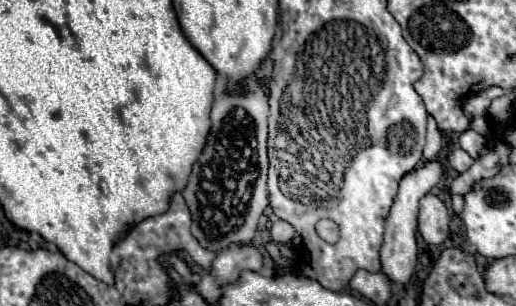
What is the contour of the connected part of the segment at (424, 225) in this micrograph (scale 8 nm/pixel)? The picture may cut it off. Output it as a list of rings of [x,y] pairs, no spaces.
[[[425,194],[419,202],[419,232],[427,244],[443,244],[449,232],[449,212],[435,194]]]

